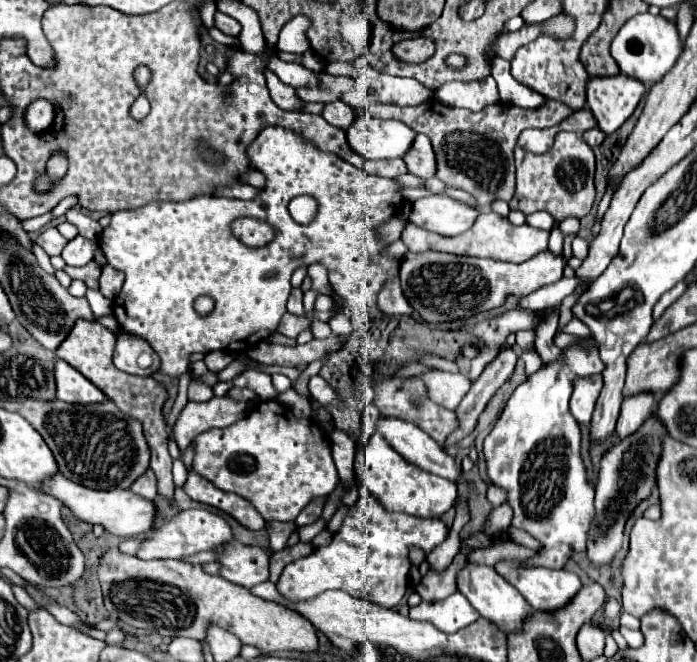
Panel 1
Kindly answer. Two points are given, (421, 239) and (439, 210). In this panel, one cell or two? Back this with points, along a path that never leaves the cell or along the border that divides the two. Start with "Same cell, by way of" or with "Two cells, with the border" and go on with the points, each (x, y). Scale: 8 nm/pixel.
Two cells, with the border (407, 222), (412, 222), (414, 225), (422, 227), (422, 229), (433, 231), (438, 233), (438, 235), (444, 235), (444, 237), (455, 237), (457, 235)

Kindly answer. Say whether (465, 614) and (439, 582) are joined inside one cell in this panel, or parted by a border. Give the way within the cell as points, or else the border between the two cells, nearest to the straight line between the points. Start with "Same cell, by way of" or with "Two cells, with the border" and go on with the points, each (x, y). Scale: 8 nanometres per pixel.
Two cells, with the border (423, 600), (429, 602), (442, 600), (443, 598), (449, 597), (452, 593), (454, 593), (455, 590), (457, 590)

